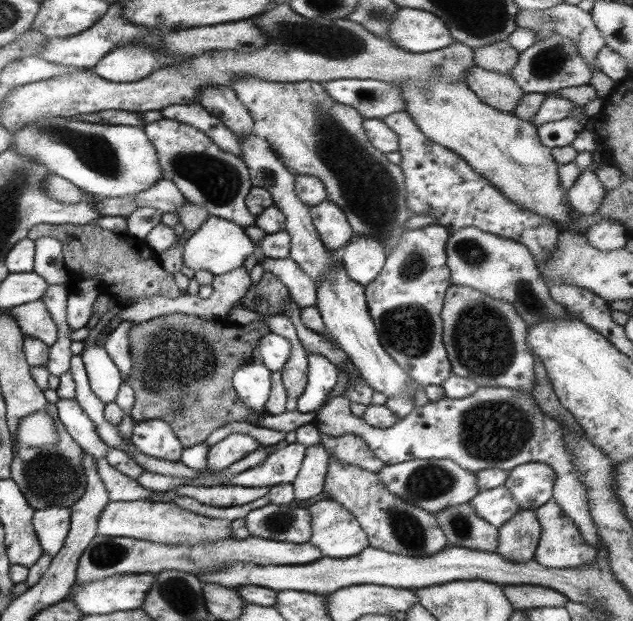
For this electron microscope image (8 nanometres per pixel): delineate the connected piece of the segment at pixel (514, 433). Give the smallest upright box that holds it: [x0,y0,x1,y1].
[312,386,599,549]

